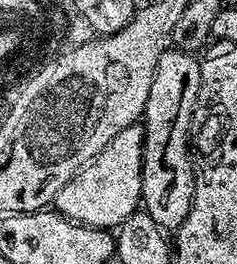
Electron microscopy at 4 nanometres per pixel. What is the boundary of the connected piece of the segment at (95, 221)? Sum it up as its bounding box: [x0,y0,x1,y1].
[55,124,145,231]

